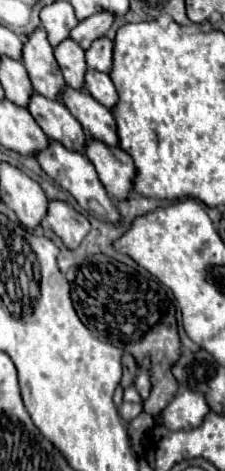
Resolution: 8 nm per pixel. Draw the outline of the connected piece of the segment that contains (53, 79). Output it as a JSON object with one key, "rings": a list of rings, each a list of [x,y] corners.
{"rings":[[[37,27],[31,35],[27,35],[27,41],[23,43],[23,65],[35,91],[59,99],[59,91],[65,81],[43,27]]]}

